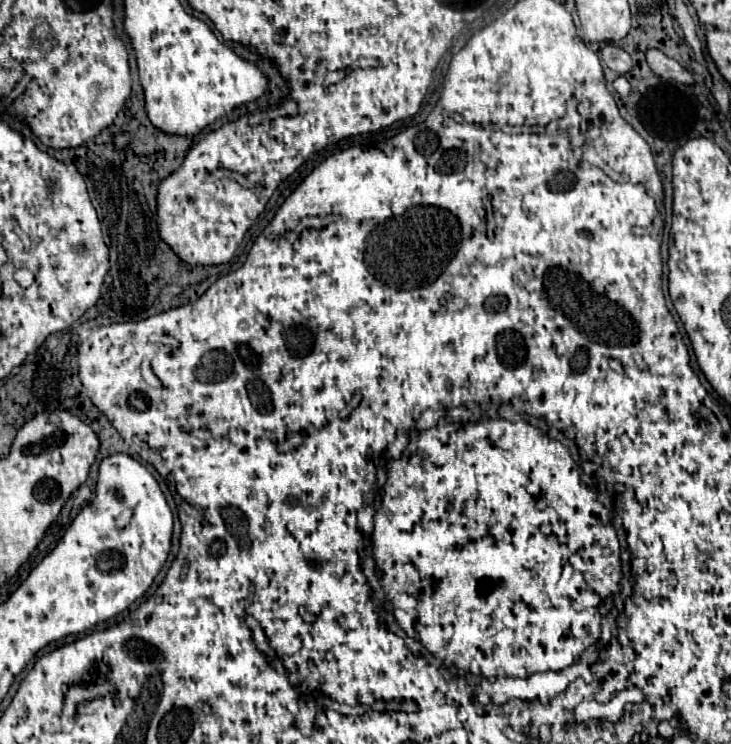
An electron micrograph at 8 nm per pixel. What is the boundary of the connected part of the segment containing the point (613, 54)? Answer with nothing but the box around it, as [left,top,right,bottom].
[601,45,633,75]

